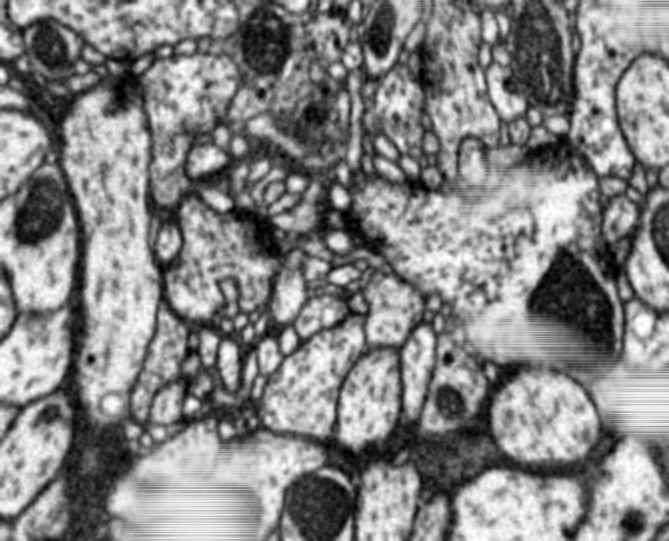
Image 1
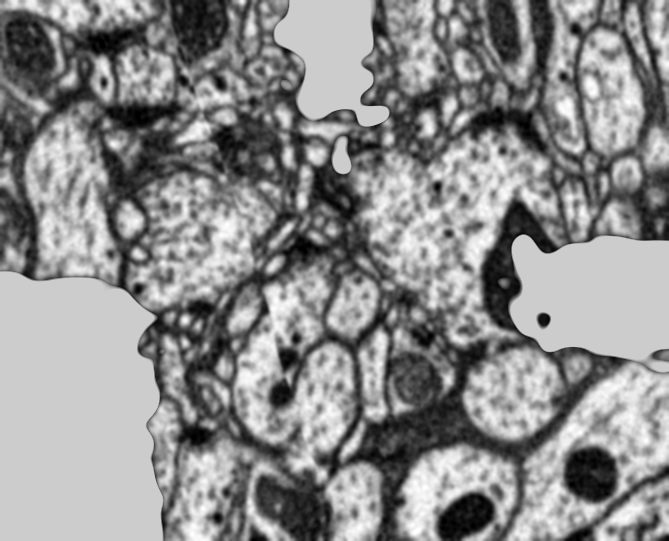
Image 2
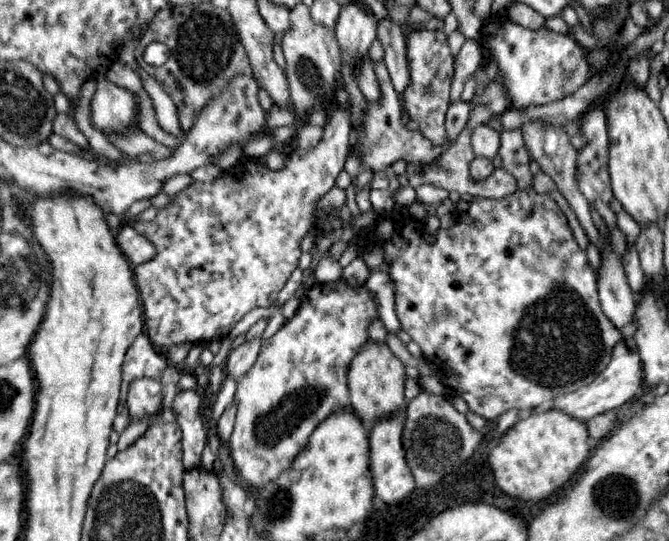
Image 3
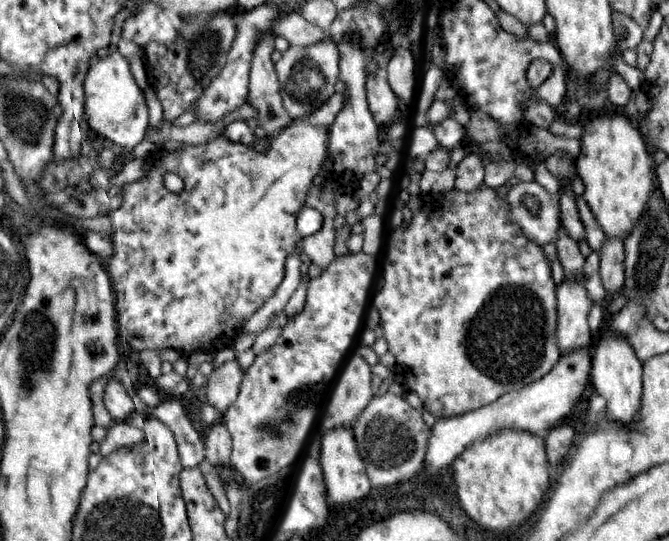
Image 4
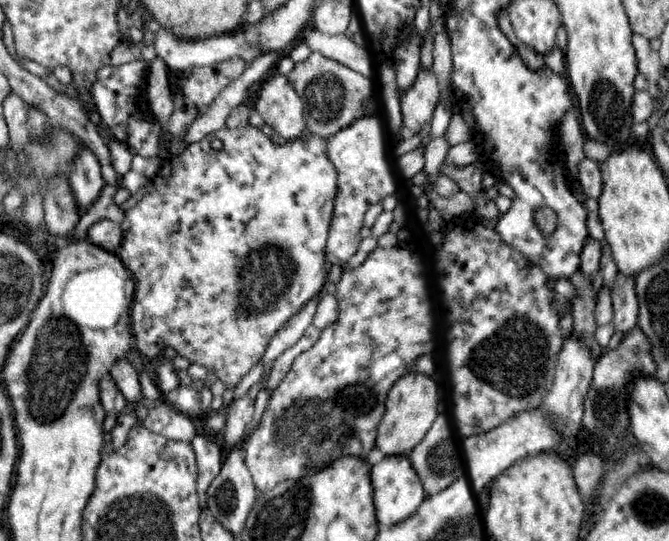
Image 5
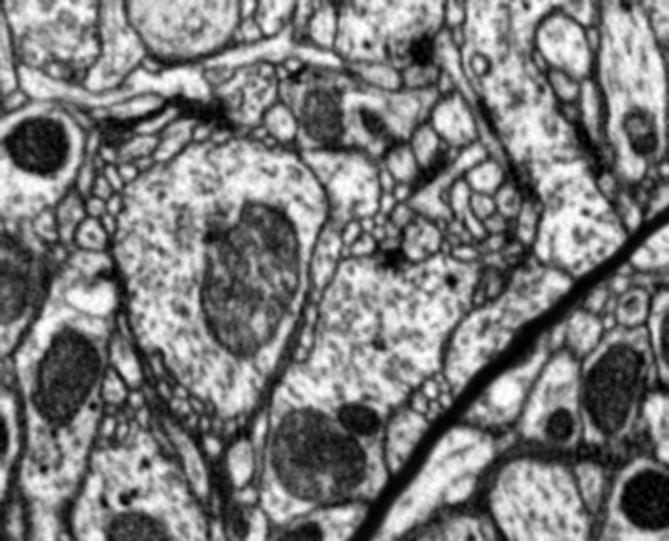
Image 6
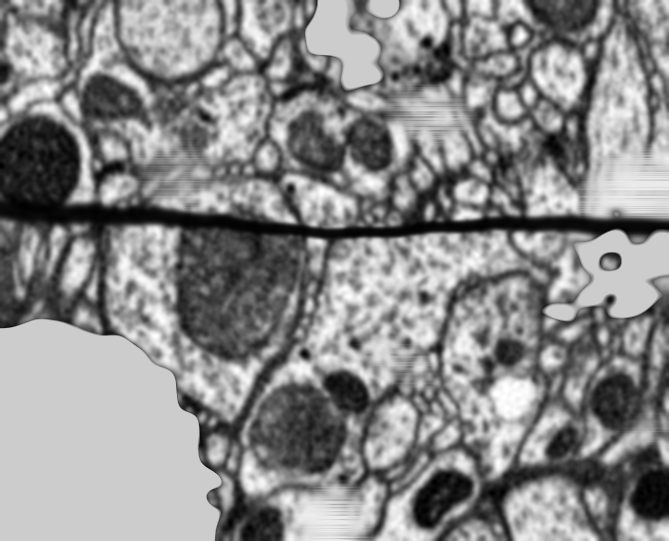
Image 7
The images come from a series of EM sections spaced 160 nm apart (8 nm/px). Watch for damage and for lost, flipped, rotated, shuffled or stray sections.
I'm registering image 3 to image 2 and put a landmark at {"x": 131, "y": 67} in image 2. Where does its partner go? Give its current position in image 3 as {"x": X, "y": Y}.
{"x": 124, "y": 92}

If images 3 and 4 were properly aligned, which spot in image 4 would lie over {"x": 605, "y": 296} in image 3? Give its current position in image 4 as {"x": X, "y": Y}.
{"x": 559, "y": 279}

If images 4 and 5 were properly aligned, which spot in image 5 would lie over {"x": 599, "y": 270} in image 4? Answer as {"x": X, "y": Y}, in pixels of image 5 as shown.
{"x": 612, "y": 280}

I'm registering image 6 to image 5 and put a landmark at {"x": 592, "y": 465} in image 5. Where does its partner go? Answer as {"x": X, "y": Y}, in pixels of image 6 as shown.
{"x": 594, "y": 452}

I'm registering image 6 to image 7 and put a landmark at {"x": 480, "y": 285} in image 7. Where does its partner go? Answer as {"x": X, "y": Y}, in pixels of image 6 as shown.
{"x": 495, "y": 316}

